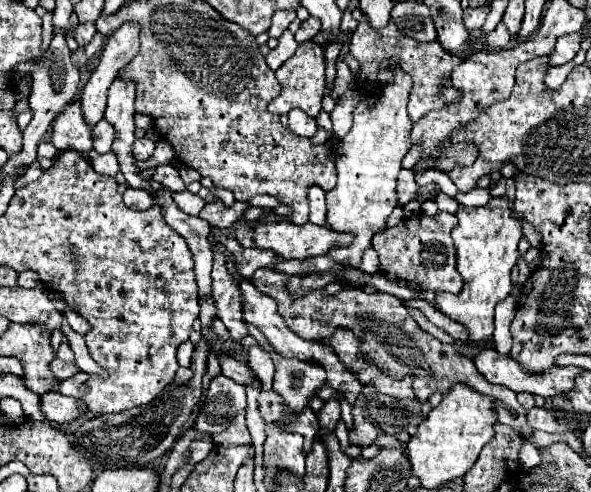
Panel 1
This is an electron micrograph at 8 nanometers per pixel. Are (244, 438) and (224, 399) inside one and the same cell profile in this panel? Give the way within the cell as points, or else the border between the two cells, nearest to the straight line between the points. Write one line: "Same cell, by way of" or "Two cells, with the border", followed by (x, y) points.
Two cells, with the border (211, 435), (227, 430), (234, 416), (245, 411)

